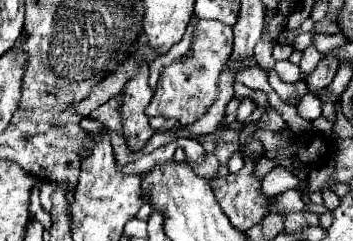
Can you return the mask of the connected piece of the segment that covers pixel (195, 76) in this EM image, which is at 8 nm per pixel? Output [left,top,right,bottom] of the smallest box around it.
[146,20,234,126]

